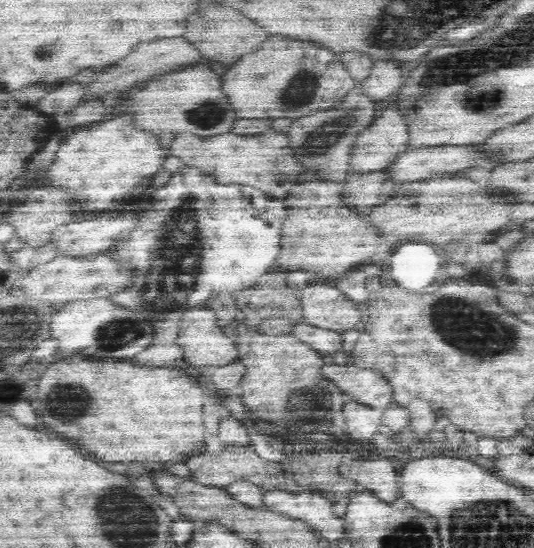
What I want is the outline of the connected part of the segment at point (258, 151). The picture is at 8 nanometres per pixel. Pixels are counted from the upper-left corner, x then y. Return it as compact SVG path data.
M268 130L258 136L239 137L226 133L203 139L192 133L180 132L174 136L168 149L170 152L167 154L177 156L185 165L199 168L220 184L230 184L230 182L250 184L262 188L264 192L270 192L272 196L284 196L288 186L294 184L297 175L303 171L294 161L294 155L284 136L286 136L285 132Z

